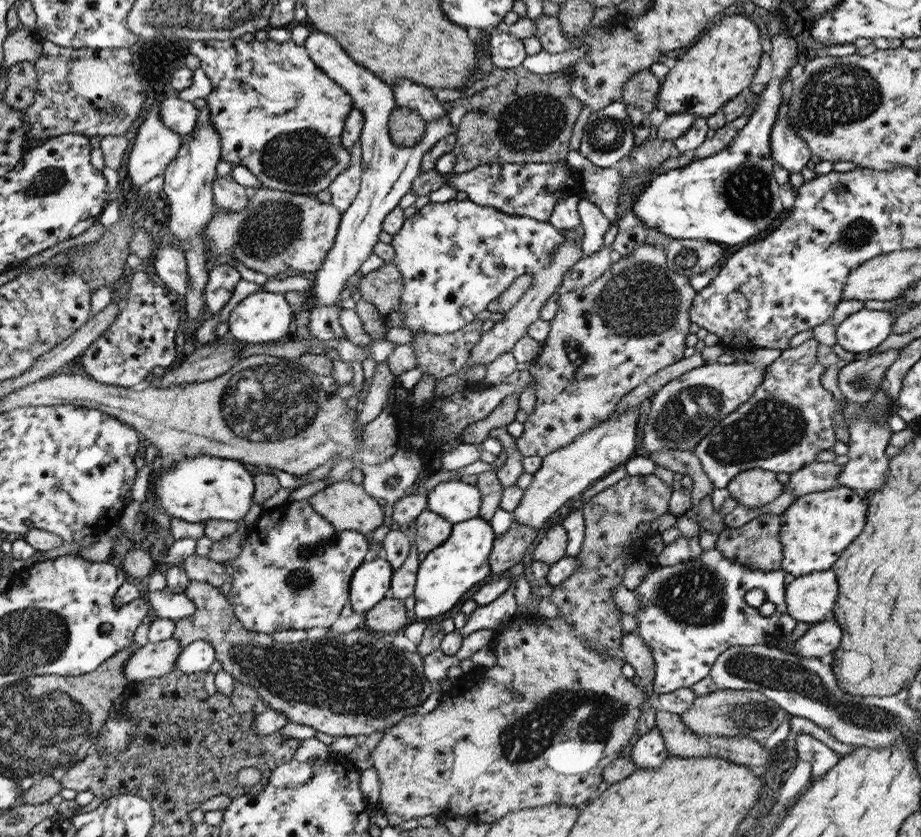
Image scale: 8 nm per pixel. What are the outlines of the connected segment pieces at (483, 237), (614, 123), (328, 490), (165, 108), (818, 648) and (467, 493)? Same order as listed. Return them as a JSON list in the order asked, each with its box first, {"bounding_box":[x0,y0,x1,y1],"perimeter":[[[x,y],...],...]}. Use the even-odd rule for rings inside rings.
[{"bounding_box":[391,200,566,334],"perimeter":[[[450,200],[450,202],[444,202],[444,204],[429,203],[420,208],[411,218],[405,219],[402,228],[393,236],[391,245],[394,248],[394,258],[392,262],[396,268],[401,272],[403,276],[402,298],[400,303],[396,307],[396,310],[400,310],[404,314],[404,326],[408,326],[411,330],[420,330],[420,332],[430,332],[432,334],[448,334],[460,330],[463,326],[470,324],[476,319],[476,314],[480,314],[482,310],[486,310],[490,302],[496,300],[506,289],[512,284],[514,279],[521,277],[522,274],[534,274],[546,266],[550,265],[552,261],[552,253],[556,247],[560,247],[562,241],[566,241],[566,238],[558,231],[558,229],[552,226],[549,222],[540,222],[539,220],[513,216],[503,214],[501,211],[495,210],[493,207],[479,206],[477,203],[466,200],[460,202],[460,200]]]},{"bounding_box":[579,101,636,167],"perimeter":[[[621,101],[614,102],[598,113],[592,113],[588,118],[583,130],[583,140],[579,153],[596,166],[616,167],[617,162],[630,154],[636,147],[633,127],[634,125],[626,113],[625,104]]]},{"bounding_box":[308,478,384,535],"perimeter":[[[349,478],[328,484],[324,490],[312,494],[308,499],[316,513],[329,519],[338,531],[353,530],[368,535],[378,526],[382,526],[384,522],[384,510],[382,509],[384,503],[370,496],[362,484],[354,484]]]},{"bounding_box":[161,96,199,136],"perimeter":[[[170,96],[164,98],[161,105],[161,117],[166,127],[180,136],[190,135],[195,130],[199,110],[192,102]]]},{"bounding_box":[776,620,842,658],"perimeter":[[[836,620],[821,621],[810,625],[806,632],[796,641],[778,640],[776,648],[802,657],[820,658],[833,652],[842,640],[842,629]]]},{"bounding_box":[426,480,480,524],"perimeter":[[[465,480],[440,482],[426,494],[426,508],[452,524],[478,517],[480,506],[478,487]]]}]

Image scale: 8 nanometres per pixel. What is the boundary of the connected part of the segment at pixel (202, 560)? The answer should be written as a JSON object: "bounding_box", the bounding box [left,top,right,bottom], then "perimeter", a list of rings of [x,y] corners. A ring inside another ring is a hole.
{"bounding_box":[181,554,231,598],"perimeter":[[[194,554],[190,558],[186,558],[181,566],[190,581],[212,583],[228,598],[231,588],[231,575],[229,574],[230,570],[226,570],[224,565],[214,562],[207,556]]]}

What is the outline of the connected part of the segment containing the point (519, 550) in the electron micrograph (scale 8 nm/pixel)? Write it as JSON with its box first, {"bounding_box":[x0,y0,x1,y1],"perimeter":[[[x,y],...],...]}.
{"bounding_box":[490,523,537,573],"perimeter":[[[512,523],[508,531],[496,537],[490,556],[492,573],[504,573],[520,563],[534,542],[537,528],[532,525]]]}

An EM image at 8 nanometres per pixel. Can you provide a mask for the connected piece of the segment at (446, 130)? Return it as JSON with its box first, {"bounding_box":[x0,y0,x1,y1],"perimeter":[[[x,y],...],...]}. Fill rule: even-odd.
{"bounding_box":[303,30,455,308],"perimeter":[[[312,30],[312,34],[306,38],[306,42],[303,44],[309,54],[313,57],[313,62],[321,67],[321,70],[325,72],[329,78],[332,78],[338,85],[346,88],[346,91],[350,94],[354,94],[353,104],[354,108],[362,110],[365,115],[365,127],[362,130],[361,142],[362,142],[362,160],[361,160],[361,185],[355,200],[352,205],[346,210],[344,216],[341,218],[340,232],[337,233],[336,244],[330,249],[328,256],[325,258],[325,262],[320,270],[314,272],[314,286],[309,291],[310,296],[310,308],[316,308],[320,306],[332,306],[338,300],[342,288],[344,288],[344,282],[354,276],[358,272],[362,263],[373,252],[374,245],[379,241],[379,234],[383,231],[382,223],[386,216],[390,214],[392,210],[399,207],[399,203],[402,198],[408,192],[411,192],[412,182],[417,176],[420,176],[422,172],[422,160],[424,154],[427,154],[439,141],[448,138],[448,136],[455,133],[455,129],[452,127],[452,122],[448,118],[447,114],[442,117],[429,122],[427,124],[427,130],[423,140],[417,145],[410,148],[402,148],[392,143],[391,137],[388,134],[388,121],[392,109],[394,108],[394,94],[392,86],[384,83],[378,79],[372,72],[369,72],[366,66],[356,64],[356,59],[353,58],[342,46],[341,43],[333,37],[323,33],[322,31]]]}

